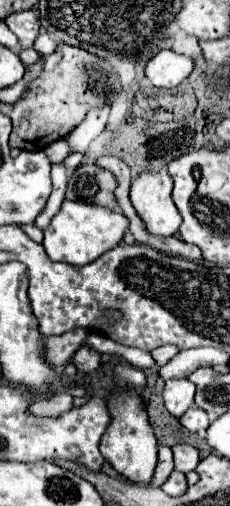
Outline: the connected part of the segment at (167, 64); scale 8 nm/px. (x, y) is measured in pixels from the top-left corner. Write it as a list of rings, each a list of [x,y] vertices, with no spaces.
[[[161,50],[147,62],[145,74],[157,88],[173,88],[181,84],[195,68],[195,60],[173,50]]]

